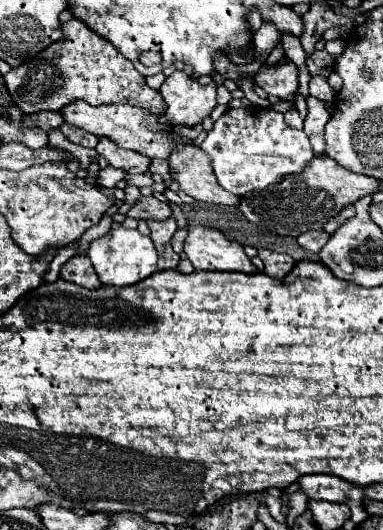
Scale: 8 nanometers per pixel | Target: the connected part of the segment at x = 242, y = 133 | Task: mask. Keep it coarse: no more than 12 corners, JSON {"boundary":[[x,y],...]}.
{"boundary":[[264,107],[228,109],[200,145],[218,183],[246,195],[314,157]]}

